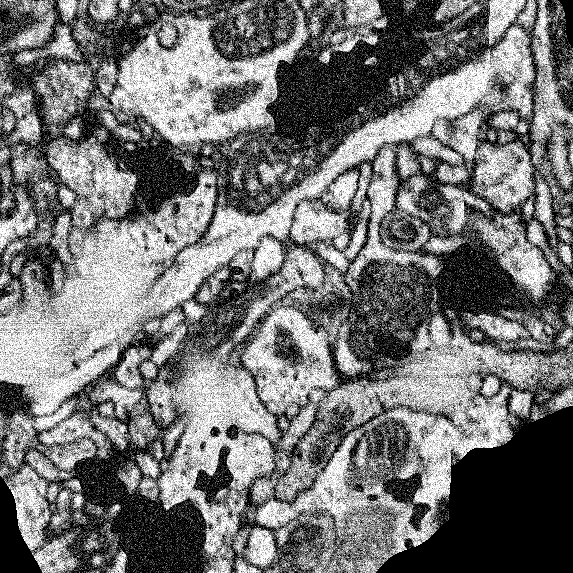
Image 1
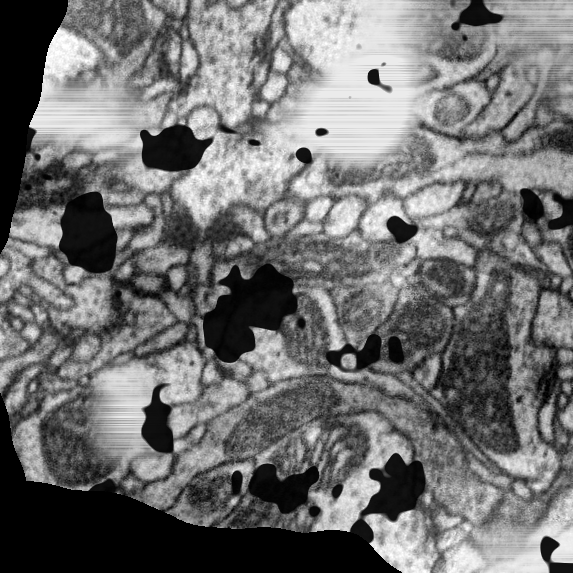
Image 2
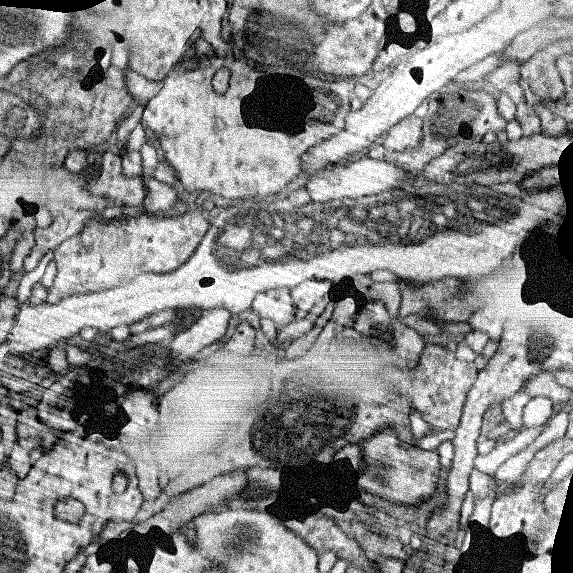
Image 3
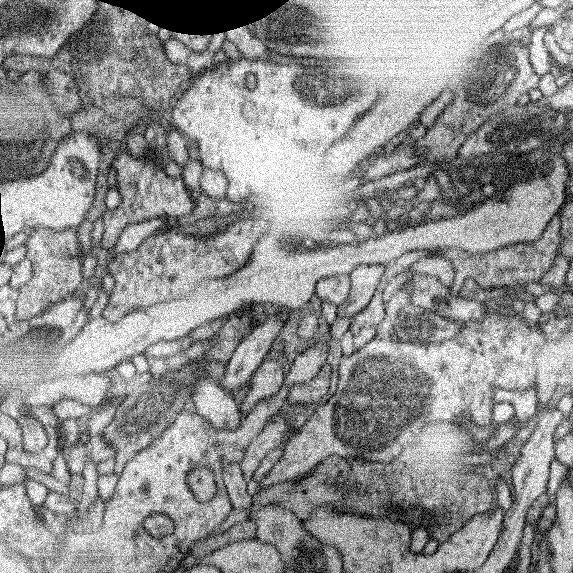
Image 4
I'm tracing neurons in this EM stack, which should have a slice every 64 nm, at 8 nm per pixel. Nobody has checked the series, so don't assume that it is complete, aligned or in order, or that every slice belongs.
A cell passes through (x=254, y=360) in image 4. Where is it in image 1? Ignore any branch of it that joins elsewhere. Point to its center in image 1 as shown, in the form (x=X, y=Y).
(x=269, y=259)

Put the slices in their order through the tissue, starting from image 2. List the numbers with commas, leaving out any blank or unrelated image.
2, 1, 3, 4

